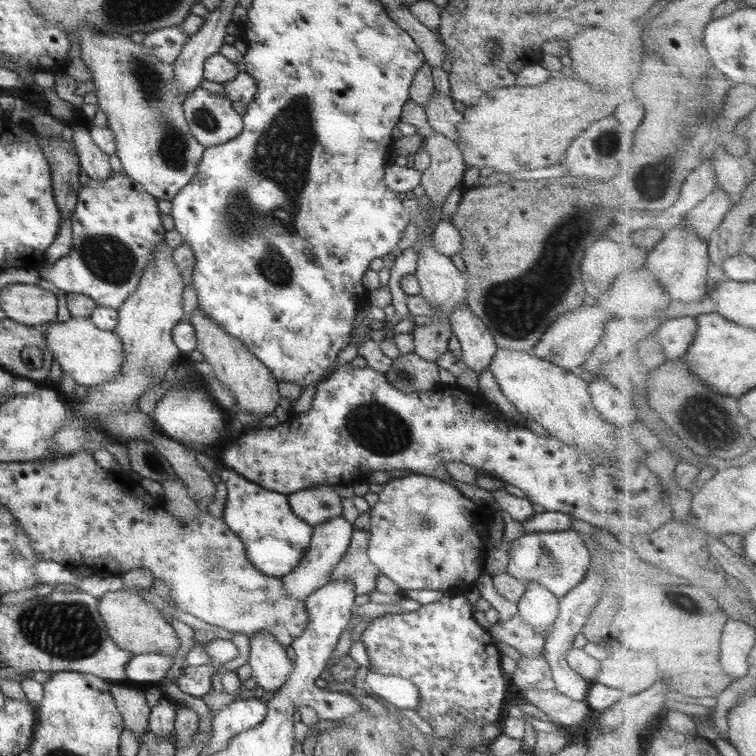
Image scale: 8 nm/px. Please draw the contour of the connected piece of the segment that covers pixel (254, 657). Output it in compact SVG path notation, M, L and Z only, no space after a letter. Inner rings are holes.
M262 632L254 637L250 637L250 648L247 663L252 668L251 677L260 688L264 689L265 693L275 693L288 680L293 669L293 663L286 654L285 646L279 644L275 637Z

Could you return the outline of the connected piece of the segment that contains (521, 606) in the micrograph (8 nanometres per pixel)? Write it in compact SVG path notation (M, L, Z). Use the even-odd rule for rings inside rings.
M538 582L526 585L526 592L518 600L518 614L538 635L550 629L559 615L560 599Z

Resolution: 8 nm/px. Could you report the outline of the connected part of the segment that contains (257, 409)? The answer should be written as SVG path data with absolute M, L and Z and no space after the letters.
M200 306L193 310L188 321L195 328L197 349L202 352L202 356L205 356L203 361L212 366L216 378L232 392L232 396L238 402L236 403L238 410L254 414L254 416L266 417L273 414L280 404L281 397L278 393L279 381L274 378L270 369L246 348L242 340L236 340L234 336L230 336L228 332L220 328L218 322L206 316Z

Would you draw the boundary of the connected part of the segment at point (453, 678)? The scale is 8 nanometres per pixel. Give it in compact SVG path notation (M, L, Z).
M460 594L446 596L414 612L388 613L374 618L360 640L368 654L368 671L406 678L420 689L417 713L432 727L436 738L448 738L462 724L494 723L504 706L508 677L502 674L502 654L493 637L474 619L472 604Z

